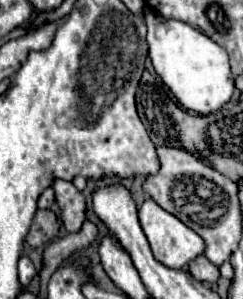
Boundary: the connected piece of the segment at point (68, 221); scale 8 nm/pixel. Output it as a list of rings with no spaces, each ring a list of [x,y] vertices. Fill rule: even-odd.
[[[56,180],[54,182],[56,202],[62,210],[62,222],[68,232],[78,232],[84,222],[84,196],[76,190],[72,182]]]

